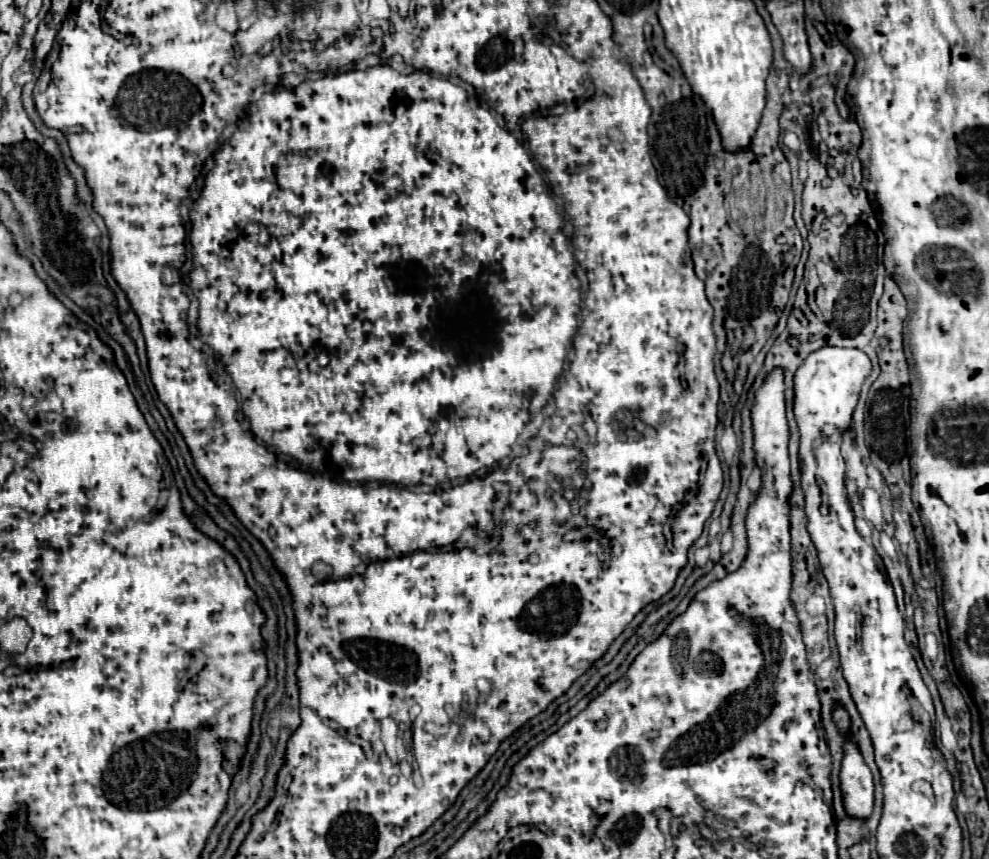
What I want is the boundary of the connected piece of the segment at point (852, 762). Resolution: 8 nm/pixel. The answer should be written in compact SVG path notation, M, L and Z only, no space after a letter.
M853 743L845 747L845 759L841 767L841 791L843 803L851 817L869 817L873 811L873 775L863 763L859 749Z

